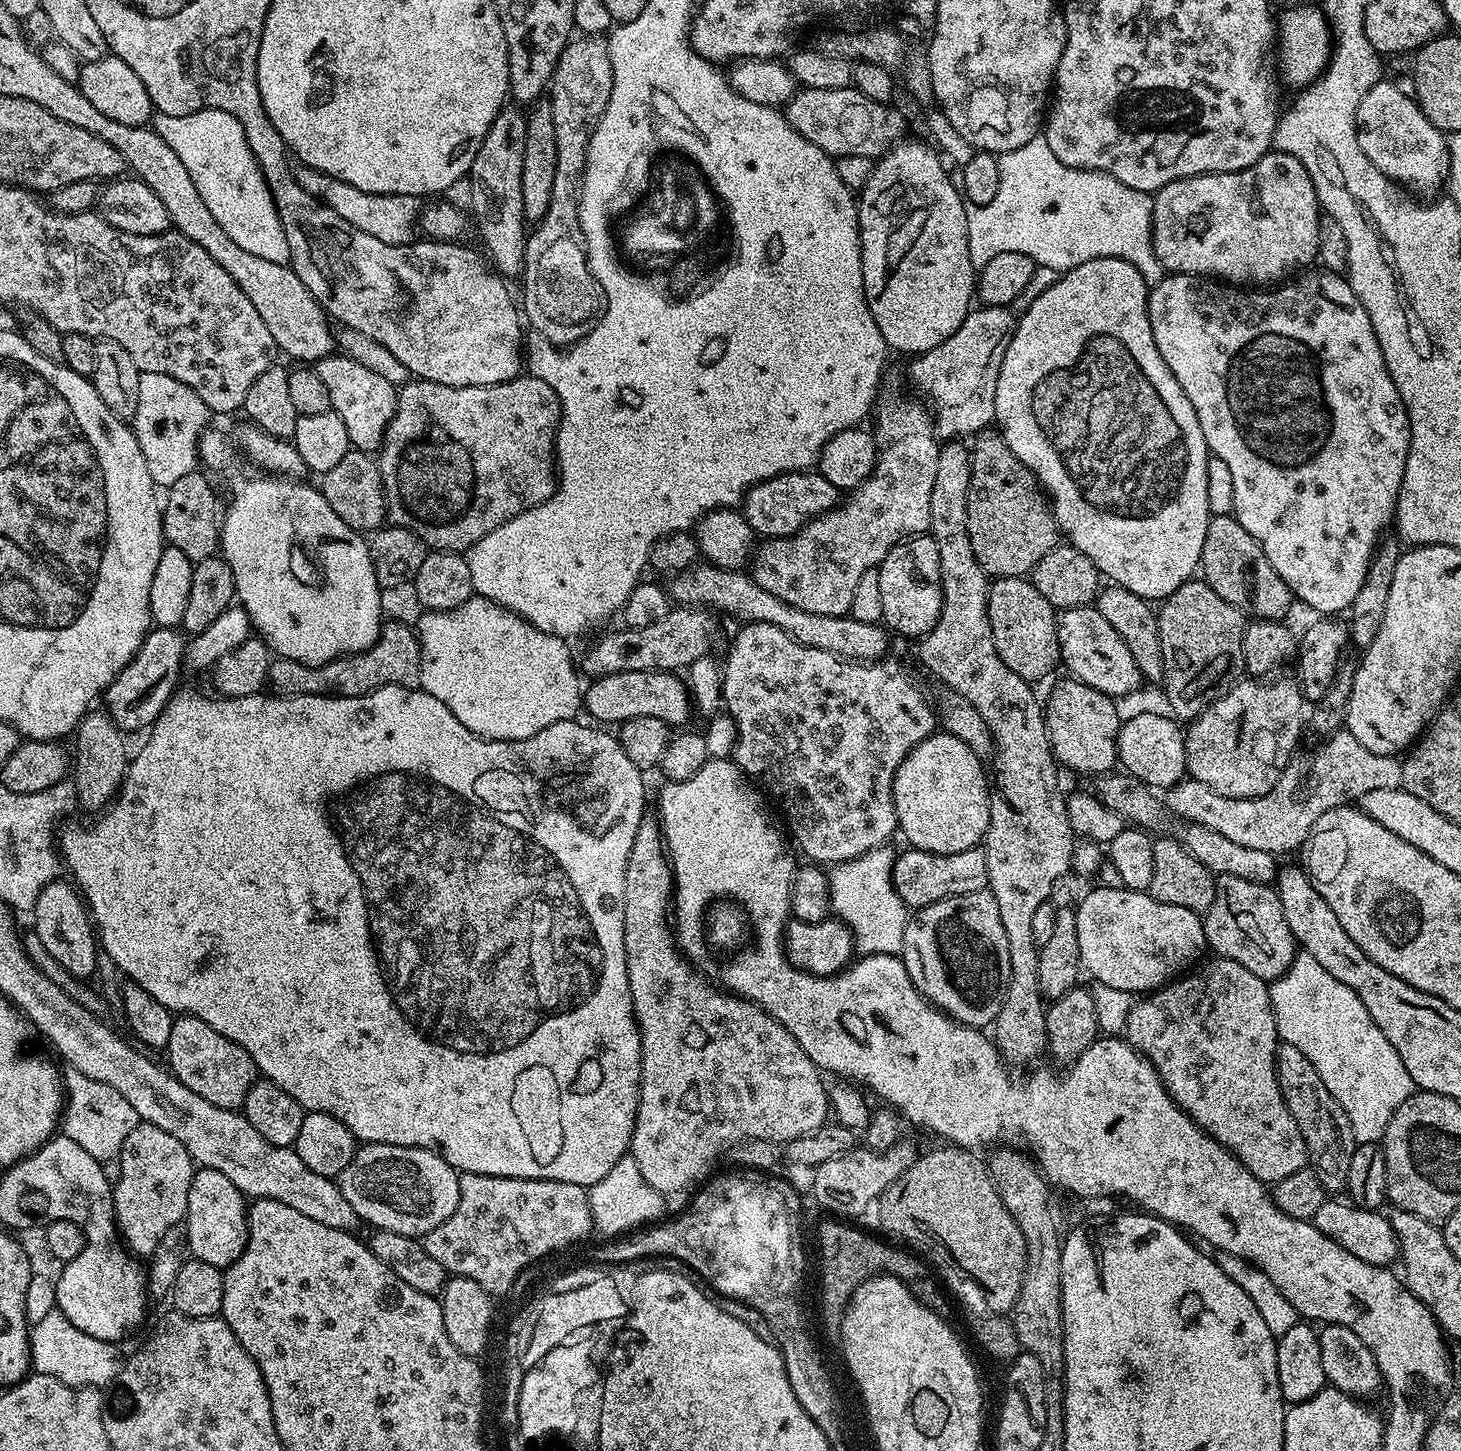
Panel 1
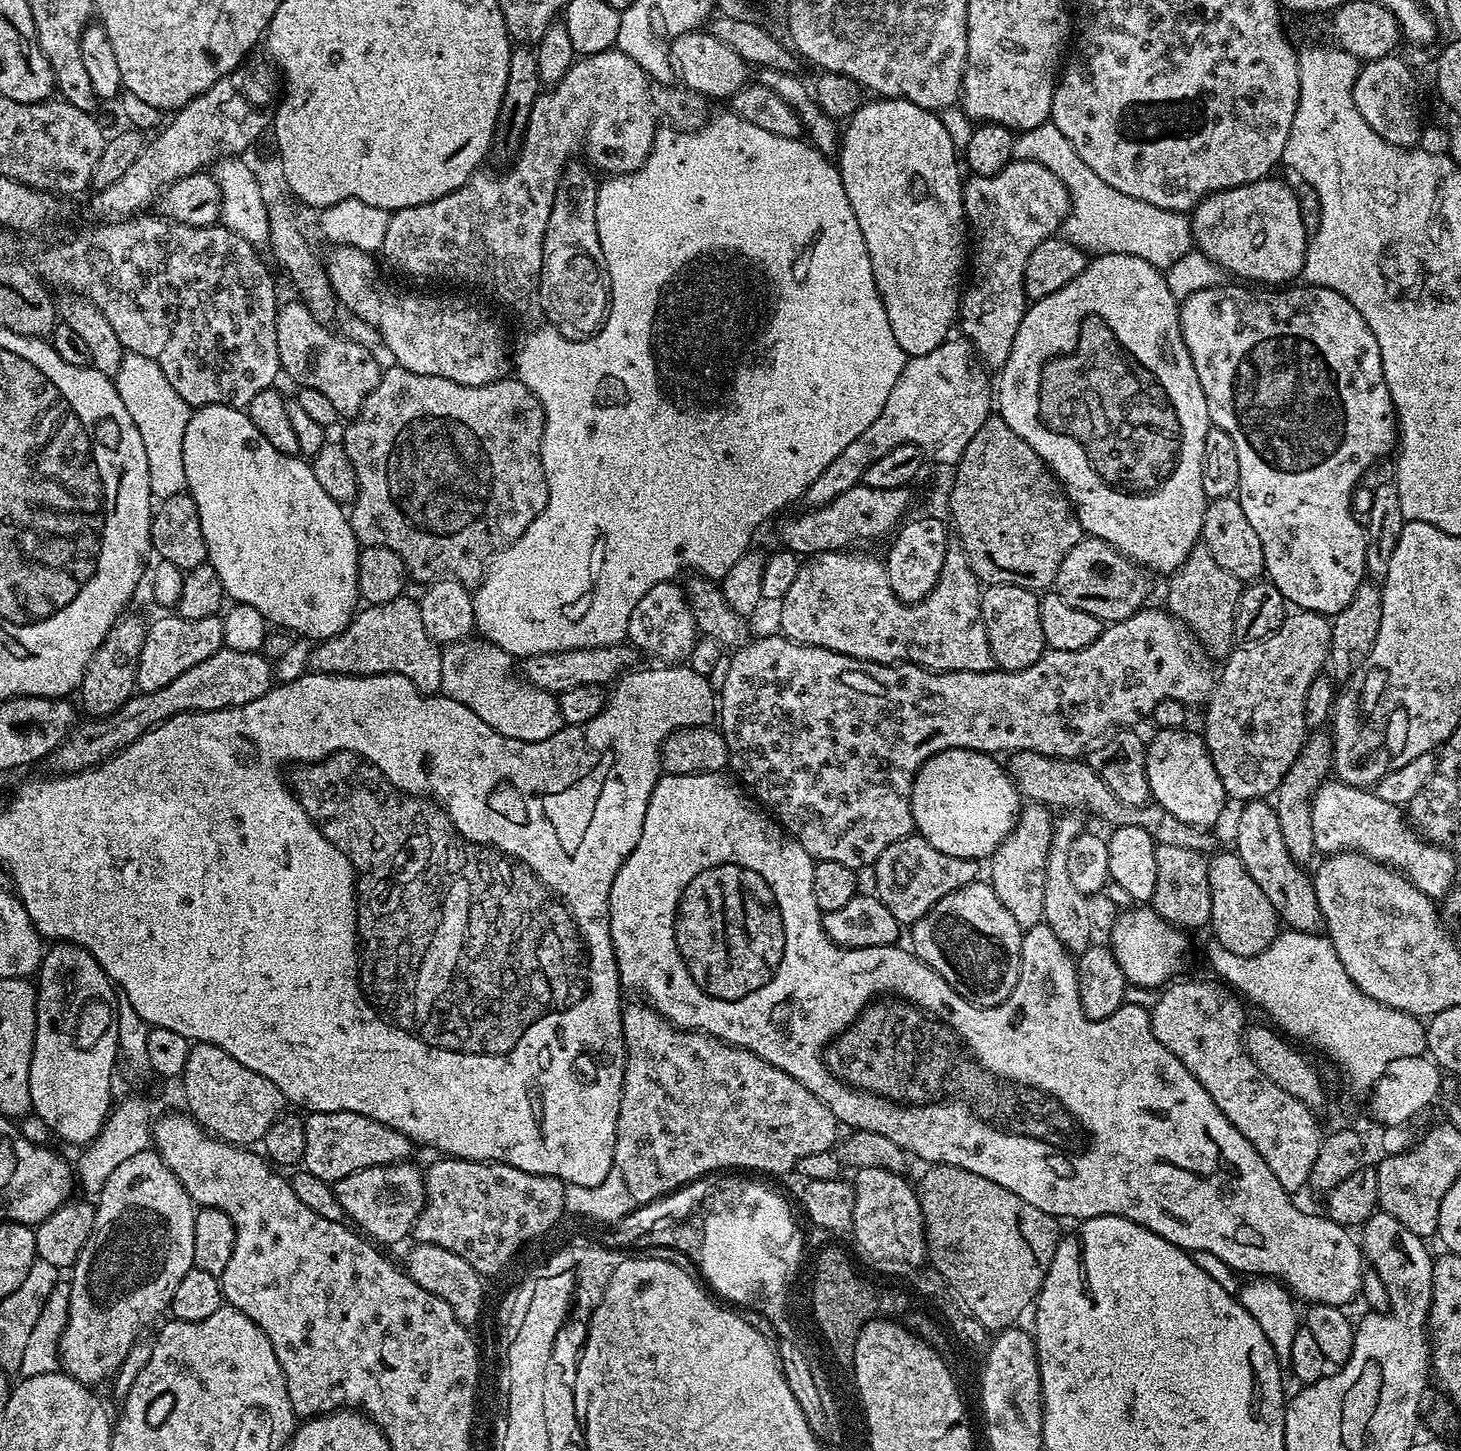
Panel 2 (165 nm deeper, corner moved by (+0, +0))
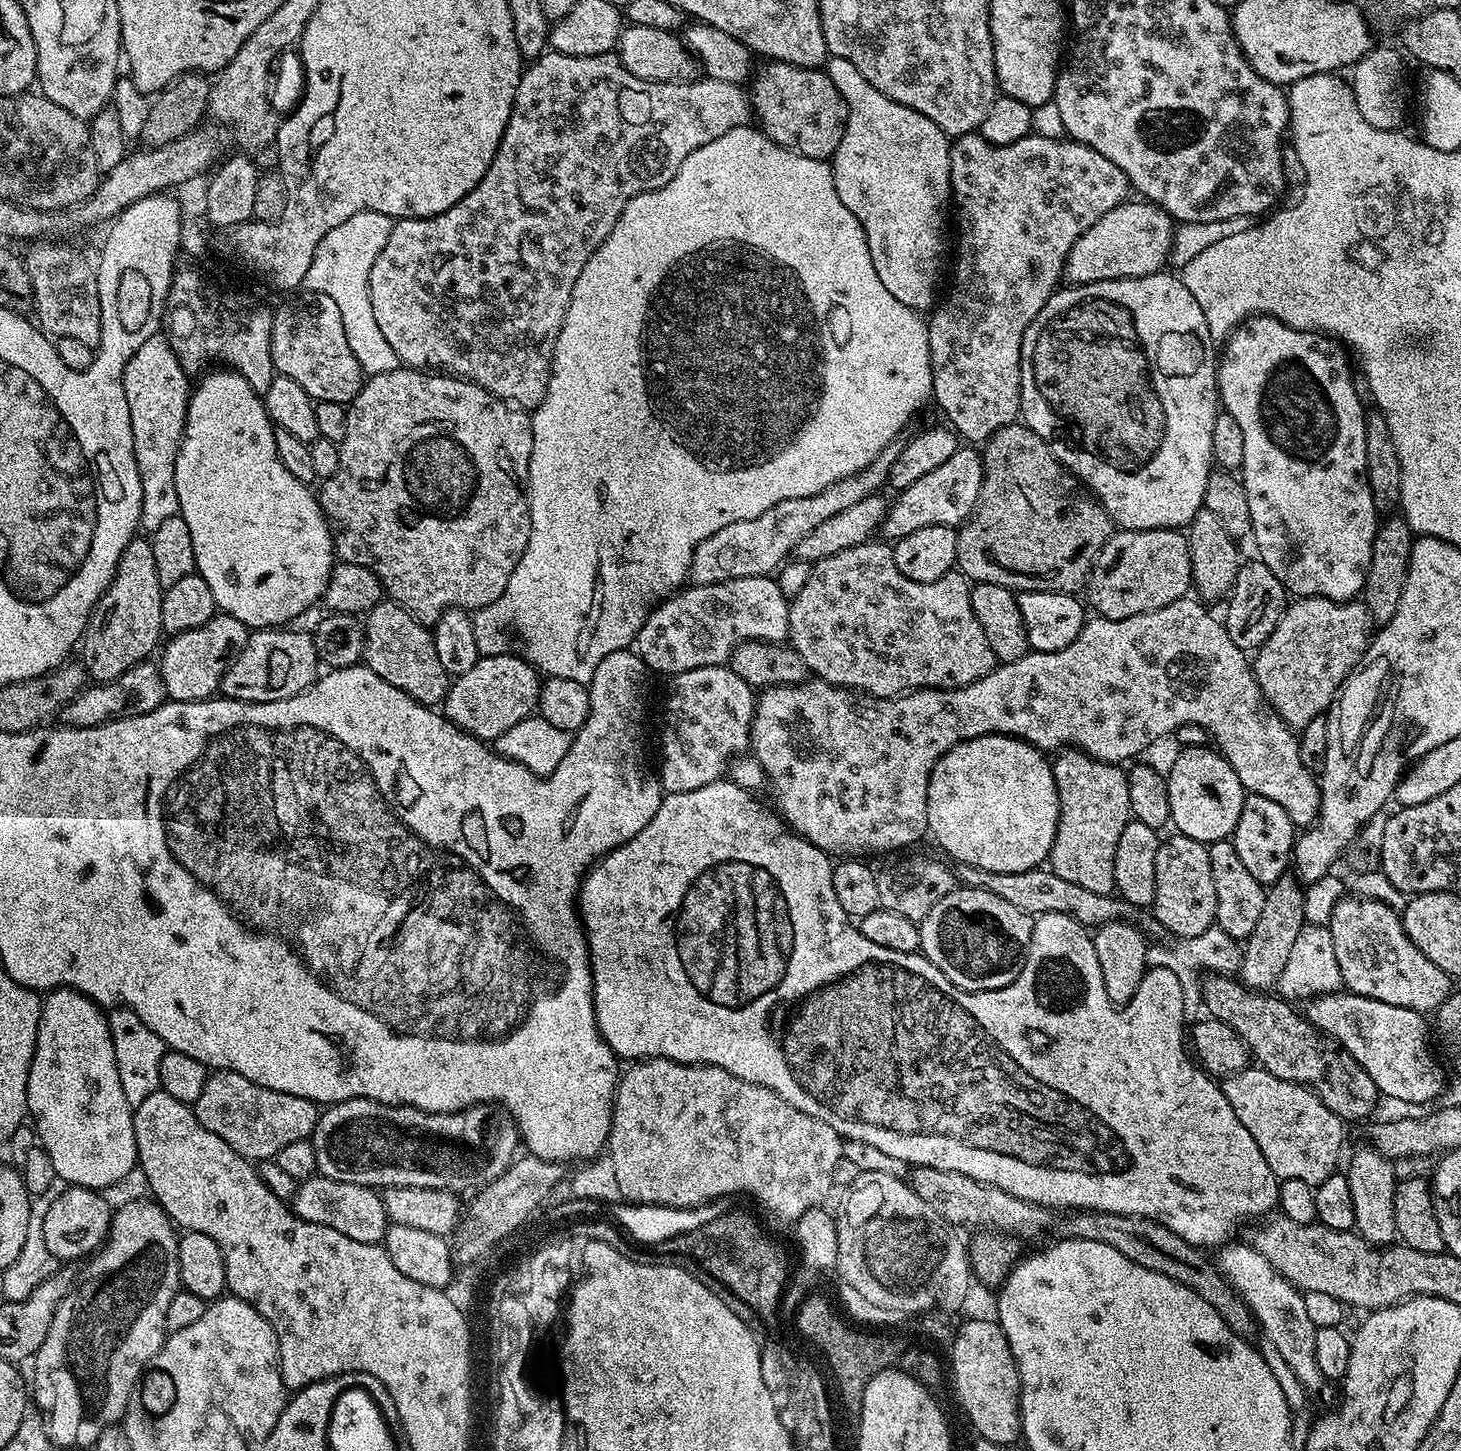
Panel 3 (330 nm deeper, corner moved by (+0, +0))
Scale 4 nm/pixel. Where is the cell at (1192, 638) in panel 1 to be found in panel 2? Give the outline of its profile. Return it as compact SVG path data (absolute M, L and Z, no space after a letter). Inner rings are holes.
M1203 542L1197 543L1190 550L1184 565L1171 573L1169 580L1172 581L1168 584L1167 611L1196 635L1201 648L1209 657L1227 657L1234 647L1236 607L1242 591L1242 581L1234 578L1234 574L1229 574L1227 570L1222 570L1222 566L1214 562L1214 554L1210 554Z

